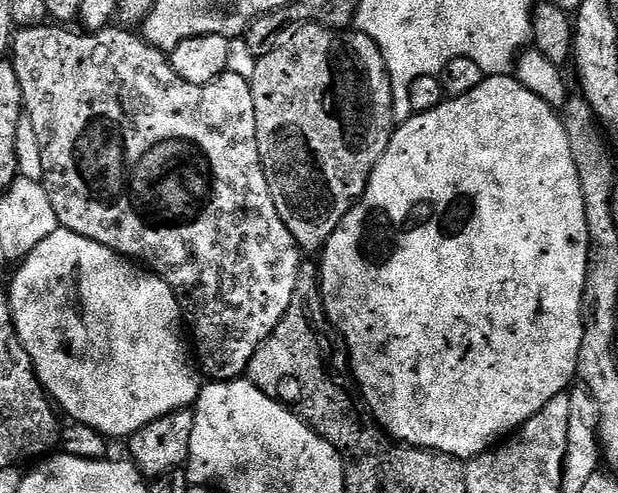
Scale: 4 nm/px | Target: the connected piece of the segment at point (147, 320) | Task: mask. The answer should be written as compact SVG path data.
M64 228L47 236L19 267L29 289L29 302L37 313L42 340L49 342L51 349L65 354L66 364L73 366L73 386L85 397L84 421L88 425L121 440L124 434L136 435L147 424L192 407L201 397L202 375L199 370L197 375L190 343L185 343L178 291L160 273L134 264L112 246Z

